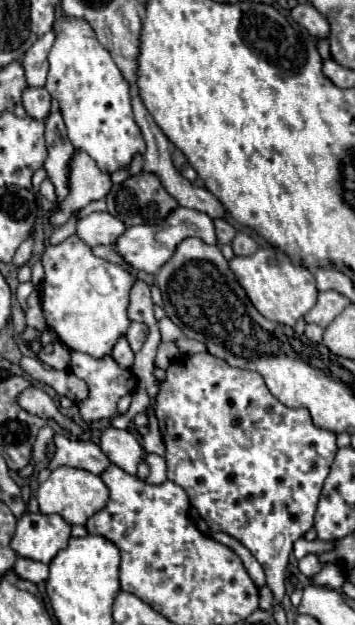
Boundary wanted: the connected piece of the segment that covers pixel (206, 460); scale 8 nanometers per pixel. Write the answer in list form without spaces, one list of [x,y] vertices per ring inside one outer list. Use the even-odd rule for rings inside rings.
[[[209,352],[203,354],[195,354],[195,356],[181,356],[179,360],[175,360],[169,368],[167,368],[167,378],[161,384],[161,390],[157,394],[157,406],[155,406],[155,414],[159,420],[159,430],[161,430],[161,438],[165,442],[165,460],[167,460],[167,478],[175,484],[179,484],[189,500],[191,506],[199,512],[201,518],[205,518],[205,522],[209,522],[209,528],[215,532],[227,532],[229,536],[237,538],[241,544],[245,544],[253,556],[259,560],[259,564],[265,570],[267,576],[267,586],[273,592],[273,608],[277,608],[285,596],[285,580],[287,580],[287,564],[289,564],[289,554],[293,552],[293,542],[301,536],[305,536],[305,532],[313,526],[313,514],[319,502],[319,494],[323,488],[323,482],[331,470],[333,458],[337,454],[337,444],[335,444],[335,434],[323,428],[317,428],[311,420],[311,414],[307,408],[287,408],[283,406],[265,386],[265,380],[259,372],[251,372],[251,370],[241,370],[241,368],[233,368],[229,366],[225,360],[221,358],[213,358]]]

